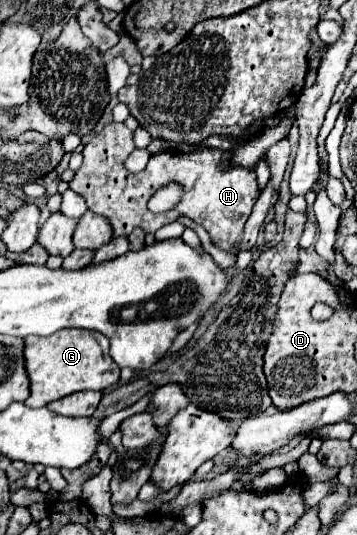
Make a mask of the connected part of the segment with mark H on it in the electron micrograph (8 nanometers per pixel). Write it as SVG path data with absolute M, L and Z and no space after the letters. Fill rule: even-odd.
M109 123L99 135L95 135L83 149L83 165L75 171L69 187L83 195L87 207L109 219L113 227L113 237L131 235L135 227L141 227L145 233L157 233L163 225L177 221L179 215L193 219L203 225L211 235L213 243L231 251L233 243L237 243L243 235L243 225L251 215L251 209L259 197L259 185L253 169L231 167L227 159L231 151L207 149L201 153L181 153L181 151L163 151L149 159L149 165L133 175L125 169L125 159L135 149L133 132L123 123ZM169 183L179 183L185 193L181 201L167 213L151 213L147 209L147 201Z

